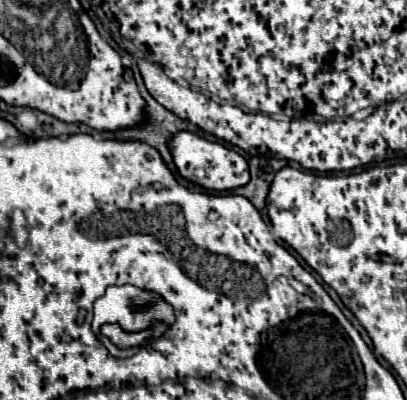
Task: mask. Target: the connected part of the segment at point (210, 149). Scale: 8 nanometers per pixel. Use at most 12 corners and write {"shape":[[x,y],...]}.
{"shape":[[181,131],[171,139],[181,177],[214,191],[249,181],[247,161]]}

